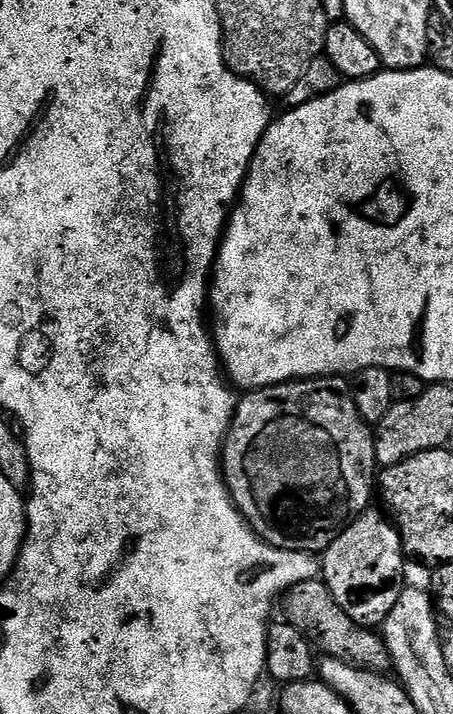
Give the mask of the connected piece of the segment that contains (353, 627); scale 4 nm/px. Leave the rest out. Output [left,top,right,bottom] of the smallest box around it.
[283,578,389,674]

